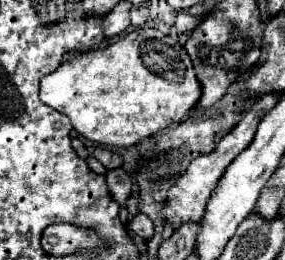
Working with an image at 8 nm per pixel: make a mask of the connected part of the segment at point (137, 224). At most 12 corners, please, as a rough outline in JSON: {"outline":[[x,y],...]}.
{"outline":[[137,214],[131,220],[131,230],[149,240],[155,226],[149,216]]}

